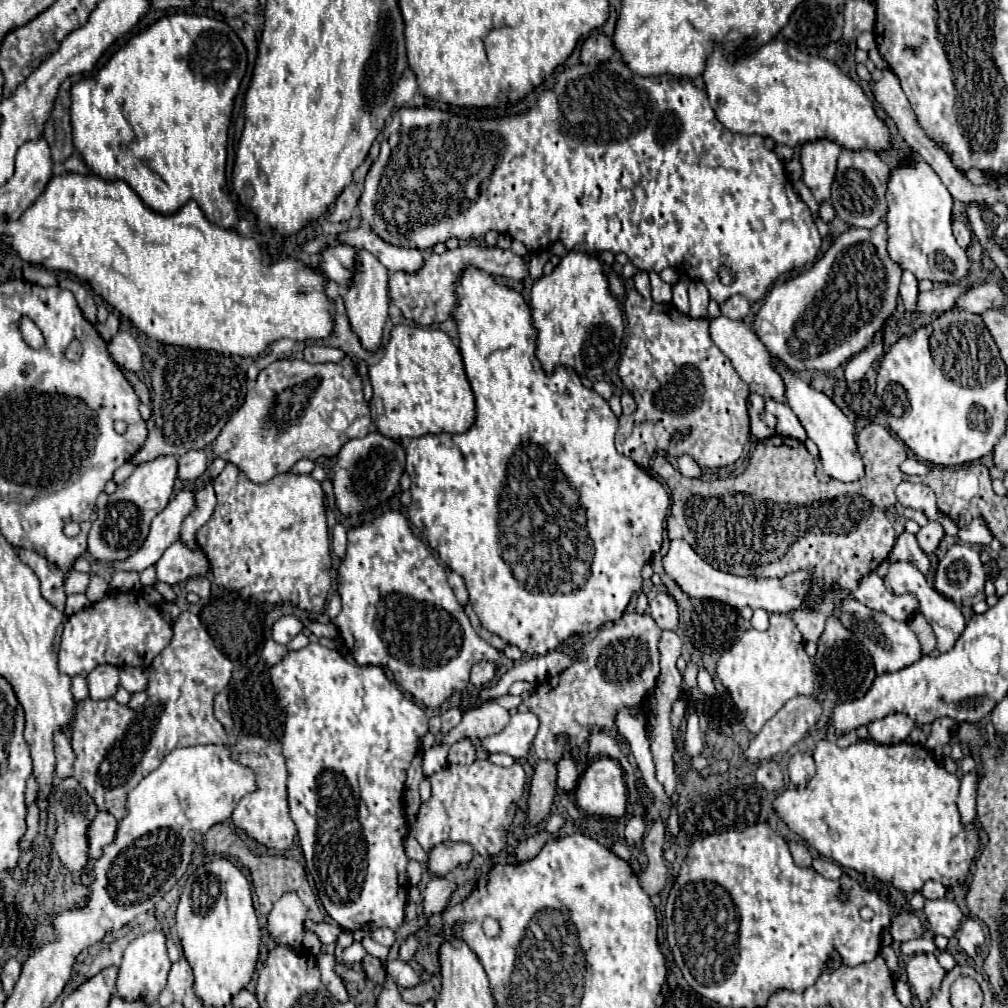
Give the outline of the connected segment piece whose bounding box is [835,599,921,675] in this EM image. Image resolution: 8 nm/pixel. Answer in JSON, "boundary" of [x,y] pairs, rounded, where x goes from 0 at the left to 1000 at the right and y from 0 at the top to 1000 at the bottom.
{"boundary":[[[840,594],[834,604],[828,606],[828,612],[834,614],[834,618],[844,624],[846,628],[858,628],[858,636],[860,636],[860,646],[866,652],[868,658],[868,666],[874,668],[884,668],[884,666],[892,666],[898,664],[902,660],[906,660],[910,654],[914,654],[914,640],[910,630],[904,626],[904,622],[900,618],[888,616],[884,612],[880,612],[878,608],[866,606],[858,600],[854,600],[852,596],[844,596]]]}

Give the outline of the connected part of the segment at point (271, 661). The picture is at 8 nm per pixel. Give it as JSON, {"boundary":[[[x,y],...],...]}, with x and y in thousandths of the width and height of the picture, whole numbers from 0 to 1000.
{"boundary":[[[267,634],[261,642],[261,654],[265,660],[273,660],[277,658],[281,652],[285,650],[285,642],[279,640],[279,638],[273,638],[271,634]]]}

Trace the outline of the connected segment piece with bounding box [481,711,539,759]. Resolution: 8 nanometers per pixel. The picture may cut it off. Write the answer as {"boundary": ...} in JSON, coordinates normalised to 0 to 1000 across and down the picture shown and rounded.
{"boundary":[[[511,707],[497,727],[477,733],[477,739],[483,747],[503,747],[509,753],[519,753],[527,743],[533,723],[535,713],[529,707]]]}

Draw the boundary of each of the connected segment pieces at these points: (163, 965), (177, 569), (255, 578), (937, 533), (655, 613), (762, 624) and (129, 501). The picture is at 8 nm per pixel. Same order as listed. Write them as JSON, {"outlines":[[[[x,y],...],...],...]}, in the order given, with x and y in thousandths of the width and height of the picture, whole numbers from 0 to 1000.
{"outlines":[[[[148,924],[144,928],[138,928],[126,938],[126,941],[122,945],[122,953],[118,957],[118,969],[116,969],[116,985],[126,993],[132,993],[136,989],[144,989],[148,995],[154,995],[156,987],[164,979],[168,959],[170,959],[170,953],[166,949],[164,926],[162,924]]],[[[176,535],[154,559],[154,564],[156,576],[174,580],[186,576],[191,570],[203,570],[207,566],[207,561],[199,549],[189,547],[188,543],[184,543],[182,535]]],[[[223,461],[211,481],[215,501],[209,515],[195,527],[195,539],[209,559],[213,578],[253,596],[265,596],[271,600],[291,598],[297,604],[318,608],[328,586],[328,543],[318,479],[309,471],[285,467],[273,471],[261,481],[253,481],[233,461]]],[[[922,517],[918,523],[912,525],[910,539],[912,539],[914,545],[920,545],[920,549],[926,549],[930,545],[932,537],[936,535],[936,531],[938,531],[938,527],[936,527],[934,519],[932,517]]],[[[660,584],[654,586],[646,594],[646,598],[644,598],[644,610],[650,614],[650,618],[656,624],[666,624],[666,626],[672,624],[672,618],[674,618],[672,600],[670,600],[670,594]]],[[[749,604],[747,606],[747,612],[745,612],[745,620],[753,626],[761,624],[763,622],[763,608],[759,604]]],[[[160,451],[148,459],[140,459],[134,467],[116,481],[116,487],[108,491],[108,497],[100,509],[96,509],[96,517],[92,517],[88,527],[88,549],[98,557],[114,557],[132,551],[148,529],[150,515],[164,505],[170,495],[172,479],[176,473],[176,453]]]]}

